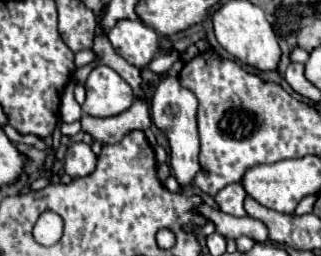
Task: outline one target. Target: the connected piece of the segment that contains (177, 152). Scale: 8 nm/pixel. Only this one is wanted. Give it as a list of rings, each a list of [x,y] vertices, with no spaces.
[[[165,75],[157,85],[151,97],[151,119],[161,129],[161,133],[169,141],[169,167],[177,181],[187,187],[191,185],[195,173],[201,169],[197,155],[199,155],[199,133],[197,133],[197,99],[195,95],[185,89],[177,77]]]

